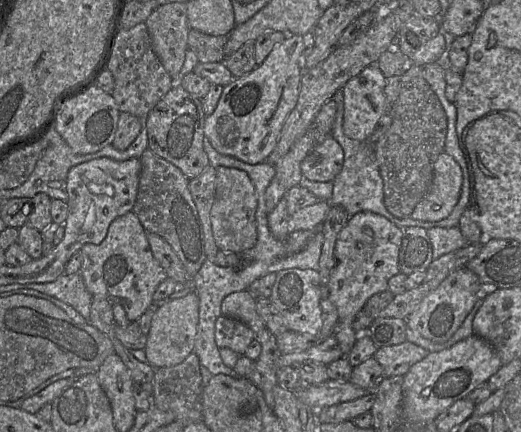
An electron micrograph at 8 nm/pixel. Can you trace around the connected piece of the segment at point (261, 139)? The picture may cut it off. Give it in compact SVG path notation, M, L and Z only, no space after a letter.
M287 35L286 38L280 44L277 44L274 46L270 54L267 56L267 58L261 65L256 66L256 68L252 70L250 73L248 73L247 75L233 79L229 84L223 87L223 90L217 102L216 108L210 115L207 115L205 117L204 127L203 127L204 136L208 138L211 145L217 152L223 155L237 158L248 164L262 163L267 160L268 156L271 154L271 152L274 150L277 144L279 135L281 133L281 130L286 118L295 108L298 101L301 78L304 71L303 65L302 65L303 50L304 50L304 42L303 42L302 35Z

